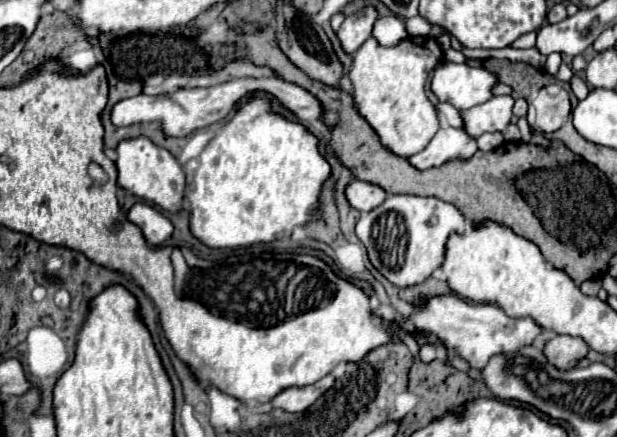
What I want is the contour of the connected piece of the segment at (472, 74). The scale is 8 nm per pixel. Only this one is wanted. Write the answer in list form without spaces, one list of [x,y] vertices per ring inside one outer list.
[[[444,62],[434,70],[430,90],[440,102],[448,102],[462,110],[490,100],[494,84],[496,76],[486,68]]]

